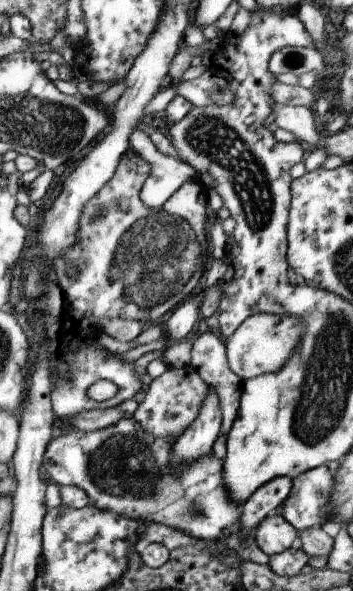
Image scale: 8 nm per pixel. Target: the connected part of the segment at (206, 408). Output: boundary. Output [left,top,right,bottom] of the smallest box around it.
[172,389,222,464]

